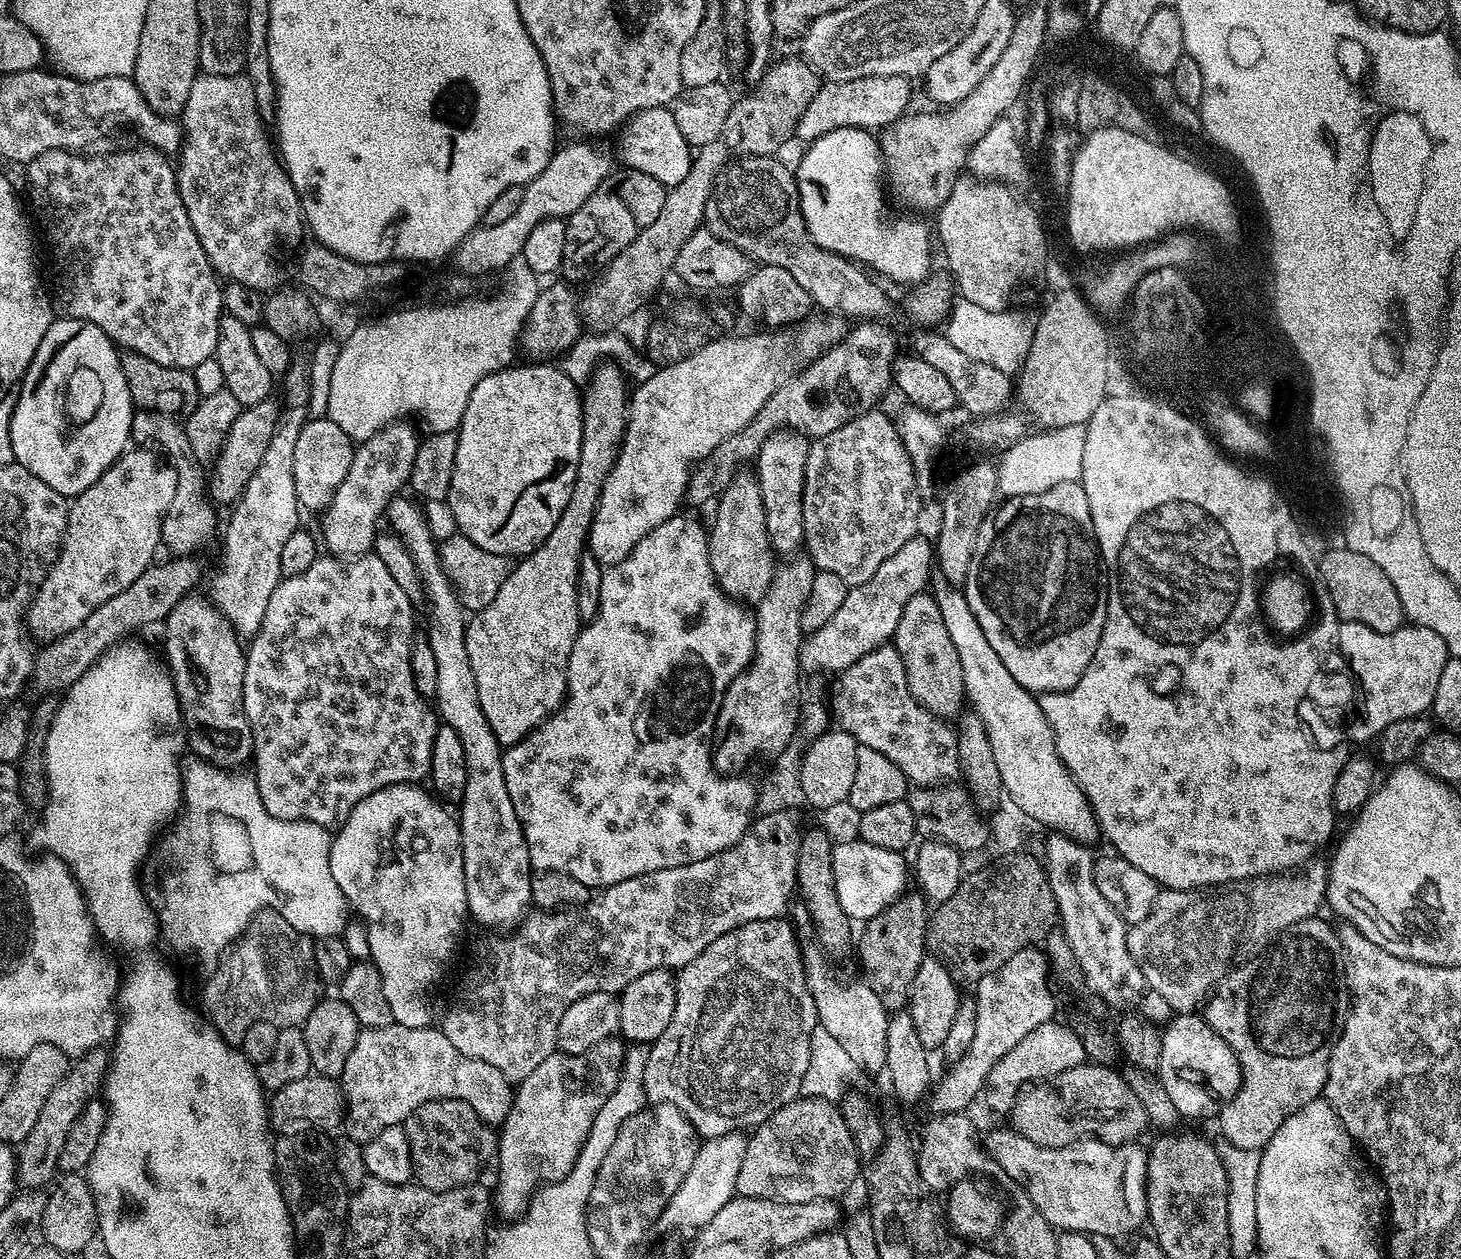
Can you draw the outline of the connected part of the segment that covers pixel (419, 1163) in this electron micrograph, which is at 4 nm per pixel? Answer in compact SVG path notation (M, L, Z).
M431 1100L418 1106L403 1122L412 1155L415 1183L435 1192L473 1183L476 1172L476 1136L464 1121L466 1109L458 1100Z

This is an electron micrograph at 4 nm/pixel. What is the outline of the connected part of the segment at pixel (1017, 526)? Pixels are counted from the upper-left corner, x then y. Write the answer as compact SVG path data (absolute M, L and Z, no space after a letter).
M1063 482L1045 492L1029 496L1013 496L1003 502L1004 505L1001 503L984 519L978 530L974 567L966 585L968 605L970 610L974 610L974 618L978 618L978 626L982 626L982 634L986 634L986 642L994 646L994 654L1002 658L1006 670L1014 674L1014 678L1022 687L1027 688L1033 694L1069 692L1082 678L1082 674L1086 674L1094 658L1094 650L1098 650L1098 642L1106 626L1106 610L1108 609L1108 573L1094 534L1094 522L1090 518L1090 502L1086 498L1086 490L1079 482Z

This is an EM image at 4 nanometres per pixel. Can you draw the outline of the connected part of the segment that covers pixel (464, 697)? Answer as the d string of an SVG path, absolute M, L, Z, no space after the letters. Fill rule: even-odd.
M436 632L436 636L426 636L426 639L434 650L434 662L438 662L438 686L434 697L435 711L438 713L439 719L447 727L452 728L454 734L458 734L458 738L462 738L462 750L466 750L466 790L464 791L464 799L458 805L458 811L460 811L460 816L458 812L458 823L460 825L460 849L464 859L464 885L466 886L468 911L473 917L476 915L484 924L508 924L511 920L513 922L517 921L525 913L526 907L524 908L524 906L532 902L532 873L534 869L528 857L528 843L524 837L522 826L518 822L518 814L514 814L514 802L510 802L510 790L506 790L506 774L502 770L504 748L498 742L494 730L490 728L490 722L486 718L486 714L482 710L482 706L478 703L478 686L474 678L474 670L470 666L466 642L460 644L460 640L456 640L456 636L440 636L440 632Z

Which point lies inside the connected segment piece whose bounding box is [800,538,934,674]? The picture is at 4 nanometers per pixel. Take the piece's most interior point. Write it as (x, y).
(868, 620)

